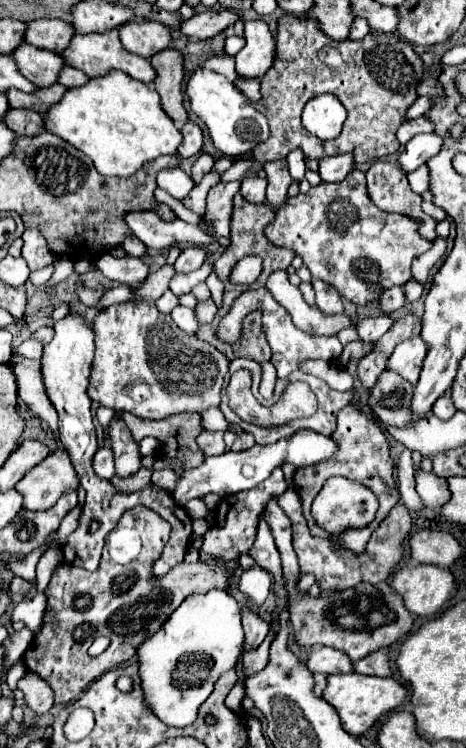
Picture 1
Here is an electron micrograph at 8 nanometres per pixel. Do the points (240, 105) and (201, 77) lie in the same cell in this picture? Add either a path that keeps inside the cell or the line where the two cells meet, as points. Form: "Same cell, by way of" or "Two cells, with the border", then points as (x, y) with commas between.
Same cell, by way of (219, 90)

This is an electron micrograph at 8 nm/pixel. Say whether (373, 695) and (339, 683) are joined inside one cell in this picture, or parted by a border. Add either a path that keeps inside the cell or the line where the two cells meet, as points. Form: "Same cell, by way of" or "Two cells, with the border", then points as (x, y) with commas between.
Same cell, by way of (356, 690)

